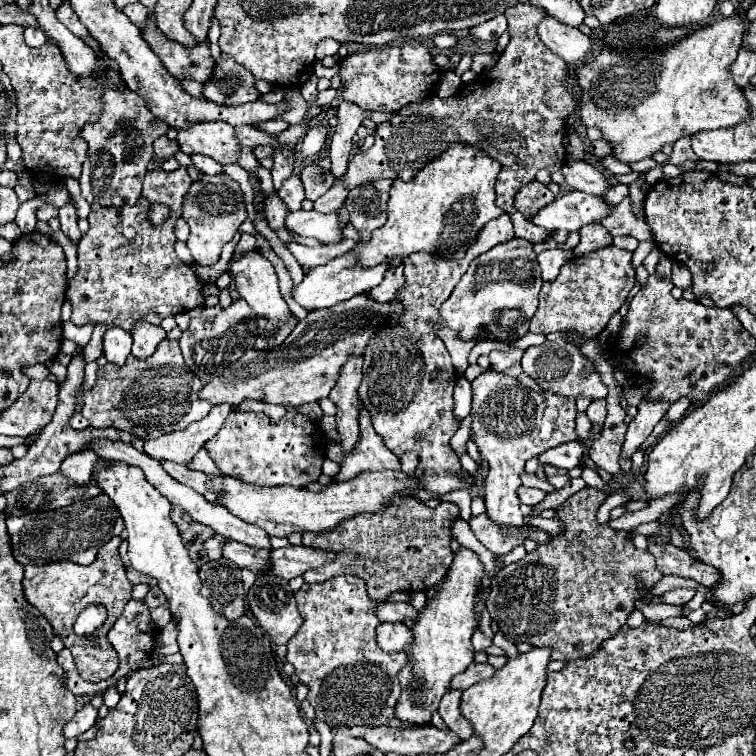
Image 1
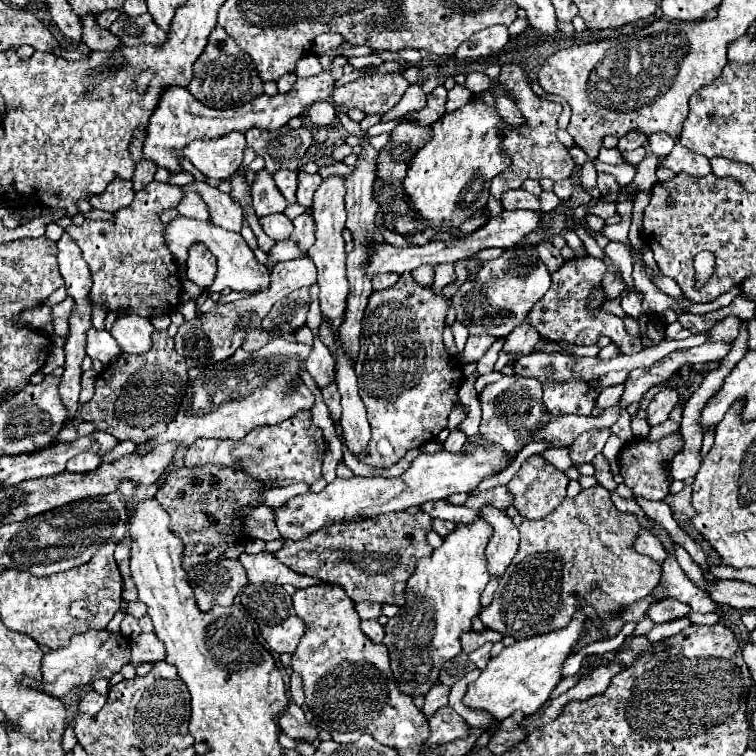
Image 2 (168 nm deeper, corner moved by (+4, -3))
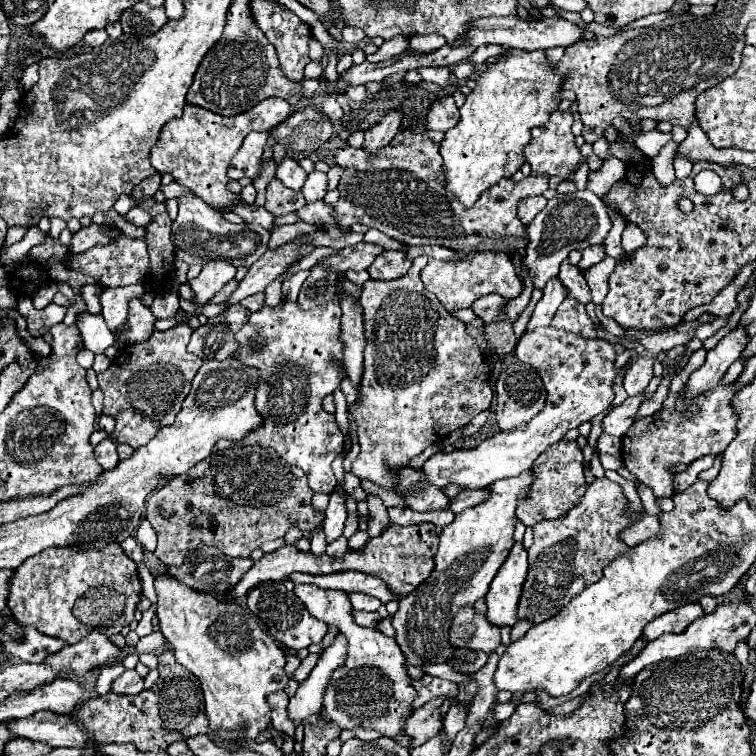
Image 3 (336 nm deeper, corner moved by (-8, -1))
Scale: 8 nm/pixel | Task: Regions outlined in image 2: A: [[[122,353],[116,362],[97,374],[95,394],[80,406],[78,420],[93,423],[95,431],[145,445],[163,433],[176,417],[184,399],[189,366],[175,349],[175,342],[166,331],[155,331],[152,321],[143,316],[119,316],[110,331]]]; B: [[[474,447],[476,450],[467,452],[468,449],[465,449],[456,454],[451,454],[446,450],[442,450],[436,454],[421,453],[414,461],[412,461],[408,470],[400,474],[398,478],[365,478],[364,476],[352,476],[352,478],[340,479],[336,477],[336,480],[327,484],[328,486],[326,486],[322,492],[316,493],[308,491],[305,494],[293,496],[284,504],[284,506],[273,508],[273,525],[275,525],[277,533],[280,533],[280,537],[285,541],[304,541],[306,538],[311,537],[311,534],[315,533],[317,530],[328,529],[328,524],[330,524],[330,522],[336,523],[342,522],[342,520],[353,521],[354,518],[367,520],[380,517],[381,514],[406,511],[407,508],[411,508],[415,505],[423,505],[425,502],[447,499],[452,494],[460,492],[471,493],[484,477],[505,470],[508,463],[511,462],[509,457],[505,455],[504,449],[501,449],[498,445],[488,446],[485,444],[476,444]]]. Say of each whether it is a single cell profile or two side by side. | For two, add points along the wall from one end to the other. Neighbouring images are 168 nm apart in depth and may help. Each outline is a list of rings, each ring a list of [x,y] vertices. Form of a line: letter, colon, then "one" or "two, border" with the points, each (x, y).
A: two, border (154, 330), (151, 334), (151, 346), (145, 353), (123, 353)
B: one

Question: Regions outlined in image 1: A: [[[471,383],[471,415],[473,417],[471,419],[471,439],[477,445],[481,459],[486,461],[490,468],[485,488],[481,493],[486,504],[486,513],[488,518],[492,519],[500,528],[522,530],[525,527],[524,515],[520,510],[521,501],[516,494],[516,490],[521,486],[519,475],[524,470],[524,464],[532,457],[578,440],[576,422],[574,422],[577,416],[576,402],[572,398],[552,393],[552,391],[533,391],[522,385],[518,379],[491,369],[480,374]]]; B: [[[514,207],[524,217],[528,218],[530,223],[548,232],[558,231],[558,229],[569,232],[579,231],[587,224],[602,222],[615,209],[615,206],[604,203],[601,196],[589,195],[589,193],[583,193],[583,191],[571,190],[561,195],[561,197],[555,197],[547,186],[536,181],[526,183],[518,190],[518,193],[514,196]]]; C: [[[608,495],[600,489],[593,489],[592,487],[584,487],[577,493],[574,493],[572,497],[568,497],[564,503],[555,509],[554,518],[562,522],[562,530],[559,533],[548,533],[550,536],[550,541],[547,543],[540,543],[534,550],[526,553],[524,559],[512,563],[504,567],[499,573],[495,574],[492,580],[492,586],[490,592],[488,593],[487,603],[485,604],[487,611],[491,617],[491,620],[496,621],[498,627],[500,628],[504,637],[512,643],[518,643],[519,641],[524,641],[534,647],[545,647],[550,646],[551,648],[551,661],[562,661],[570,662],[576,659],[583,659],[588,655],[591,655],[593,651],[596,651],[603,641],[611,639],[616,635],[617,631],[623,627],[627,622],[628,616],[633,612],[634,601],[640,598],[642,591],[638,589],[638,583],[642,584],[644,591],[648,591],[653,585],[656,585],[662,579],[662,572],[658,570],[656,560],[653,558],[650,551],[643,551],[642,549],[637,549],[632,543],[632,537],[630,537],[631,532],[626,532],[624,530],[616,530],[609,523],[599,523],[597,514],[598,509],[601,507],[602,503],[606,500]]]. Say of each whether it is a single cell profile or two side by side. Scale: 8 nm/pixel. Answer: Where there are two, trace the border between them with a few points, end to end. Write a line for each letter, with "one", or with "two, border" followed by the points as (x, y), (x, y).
A: one
B: two, border (557, 197), (542, 207), (528, 218)
C: one

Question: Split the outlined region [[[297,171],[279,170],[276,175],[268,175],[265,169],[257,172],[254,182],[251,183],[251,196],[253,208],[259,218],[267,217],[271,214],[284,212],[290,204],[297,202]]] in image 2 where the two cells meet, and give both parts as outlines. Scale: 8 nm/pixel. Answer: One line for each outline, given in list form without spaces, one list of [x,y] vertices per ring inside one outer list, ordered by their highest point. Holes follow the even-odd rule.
[[[265,169],[257,172],[254,182],[251,183],[253,208],[259,218],[271,214],[284,212],[288,202],[276,187],[273,175],[268,175]]]
[[[279,170],[273,177],[276,187],[280,190],[288,205],[296,203],[297,171]]]

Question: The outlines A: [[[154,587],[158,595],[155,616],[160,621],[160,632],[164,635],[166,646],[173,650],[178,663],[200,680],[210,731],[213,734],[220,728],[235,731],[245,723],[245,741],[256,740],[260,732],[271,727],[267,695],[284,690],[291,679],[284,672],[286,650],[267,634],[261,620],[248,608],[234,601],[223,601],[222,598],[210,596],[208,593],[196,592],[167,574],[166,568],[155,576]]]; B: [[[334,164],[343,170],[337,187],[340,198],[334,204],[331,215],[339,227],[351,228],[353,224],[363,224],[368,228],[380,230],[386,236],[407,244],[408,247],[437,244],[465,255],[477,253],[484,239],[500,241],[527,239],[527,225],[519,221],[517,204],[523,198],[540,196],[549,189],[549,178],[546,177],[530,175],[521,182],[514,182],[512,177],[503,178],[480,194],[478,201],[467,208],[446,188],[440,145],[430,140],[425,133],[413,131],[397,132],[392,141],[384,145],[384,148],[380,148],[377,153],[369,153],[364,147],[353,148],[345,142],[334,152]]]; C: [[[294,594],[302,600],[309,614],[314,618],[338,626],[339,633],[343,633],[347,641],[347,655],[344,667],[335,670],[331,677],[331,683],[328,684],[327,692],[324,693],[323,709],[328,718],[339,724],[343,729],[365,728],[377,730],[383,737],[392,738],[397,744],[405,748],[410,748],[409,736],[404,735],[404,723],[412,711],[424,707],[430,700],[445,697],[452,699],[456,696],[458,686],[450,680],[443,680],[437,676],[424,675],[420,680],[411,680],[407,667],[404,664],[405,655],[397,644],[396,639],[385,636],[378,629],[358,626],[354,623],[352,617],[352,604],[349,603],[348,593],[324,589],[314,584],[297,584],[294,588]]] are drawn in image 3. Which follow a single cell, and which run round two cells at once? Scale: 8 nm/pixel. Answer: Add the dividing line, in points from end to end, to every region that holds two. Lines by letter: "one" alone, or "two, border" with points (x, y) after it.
A: one
B: one
C: two, border (411, 680), (409, 683), (416, 692), (410, 706), (413, 709)

